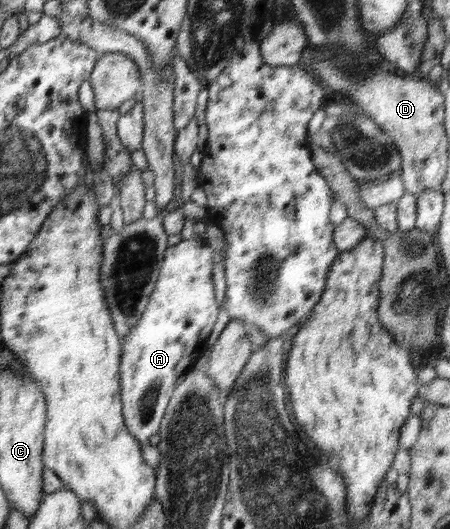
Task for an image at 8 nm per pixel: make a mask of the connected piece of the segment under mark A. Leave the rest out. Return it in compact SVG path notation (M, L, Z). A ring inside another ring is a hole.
M201 239L181 241L167 247L158 280L140 322L119 340L122 346L119 375L124 424L140 443L144 463L154 470L158 469L160 452L150 444L150 436L159 433L174 389L206 352L208 338L220 312L212 283L212 252Z

